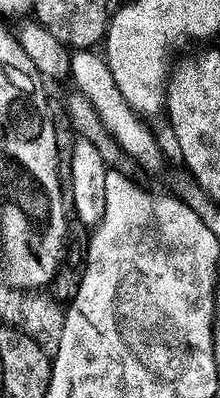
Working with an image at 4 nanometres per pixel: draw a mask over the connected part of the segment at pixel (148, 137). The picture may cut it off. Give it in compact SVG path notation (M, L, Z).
M93 49L75 50L70 55L71 70L70 80L74 82L75 91L90 100L96 110L101 127L108 129L108 134L141 166L144 170L149 170L152 174L160 174L164 170L164 154L160 151L160 146L156 143L154 135L148 131L148 126L132 110L133 105L122 96L113 74L108 68L108 63L103 55Z

